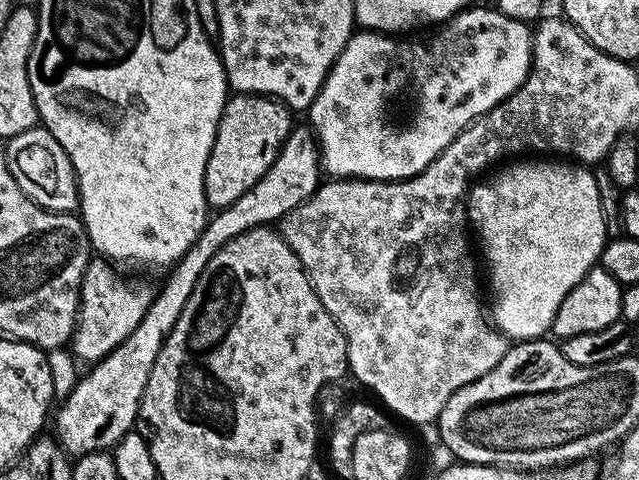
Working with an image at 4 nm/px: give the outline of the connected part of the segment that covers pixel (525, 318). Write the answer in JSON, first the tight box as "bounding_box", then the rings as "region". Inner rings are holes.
{"bounding_box":[464,161,608,341],"region":[[[574,161],[550,162],[554,163],[514,163],[511,167],[504,168],[499,175],[491,174],[489,176],[489,178],[491,177],[490,183],[478,181],[471,186],[470,193],[466,196],[464,204],[469,226],[472,228],[476,239],[476,234],[478,234],[478,239],[482,242],[482,255],[486,258],[486,267],[484,263],[485,274],[486,271],[490,274],[490,295],[494,300],[491,303],[489,300],[489,314],[492,316],[494,326],[510,341],[540,339],[553,328],[556,309],[560,309],[560,301],[564,301],[564,297],[568,297],[571,289],[601,260],[602,250],[606,248],[608,242],[605,217],[604,213],[601,212],[600,194],[596,187],[596,177],[593,170],[589,166],[579,165]]]}

